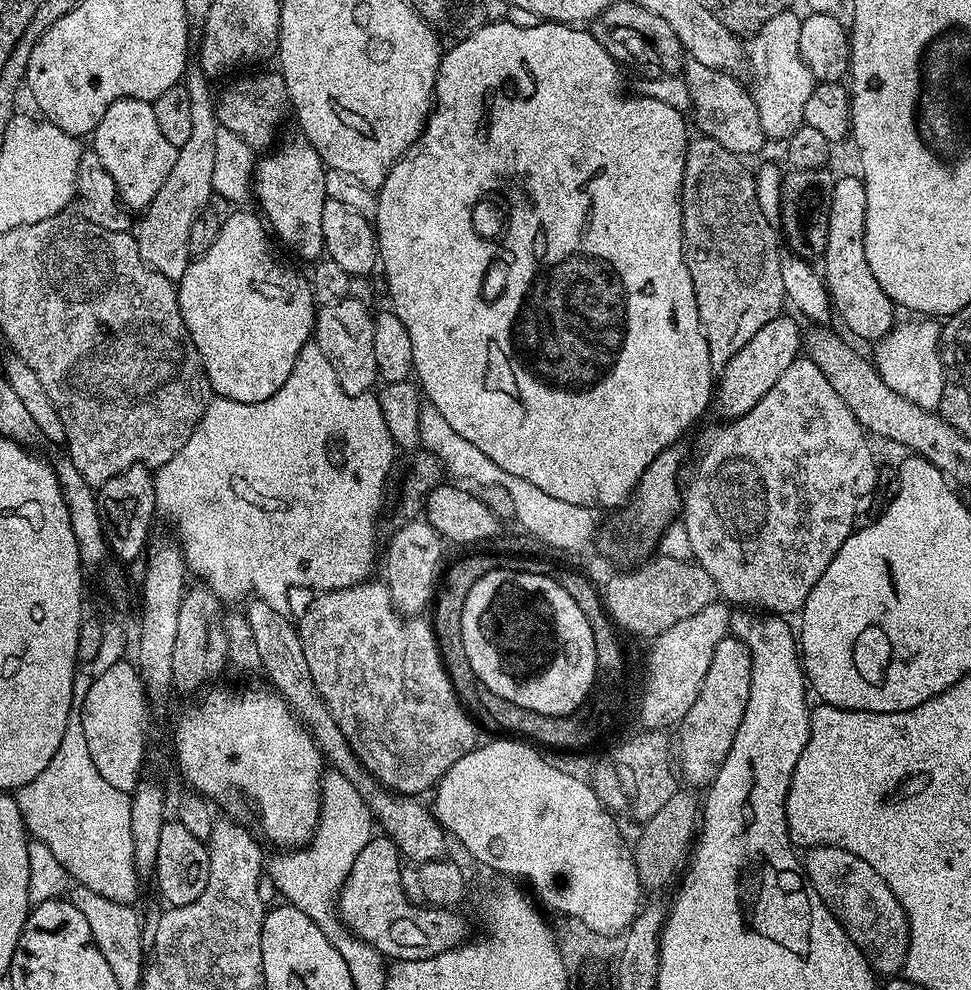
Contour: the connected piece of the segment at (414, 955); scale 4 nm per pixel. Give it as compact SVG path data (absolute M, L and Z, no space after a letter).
M380 834L366 846L362 846L362 854L354 858L354 866L346 878L346 882L340 888L338 897L338 916L344 919L344 924L349 933L358 940L364 940L374 950L378 950L381 956L392 962L402 960L425 960L431 956L437 956L442 952L451 952L453 948L459 948L465 943L464 924L455 915L455 911L447 908L432 908L432 929L427 932L422 925L416 921L417 910L413 902L403 890L403 884L400 881L400 872L402 869L402 857L396 850L396 844L387 836Z

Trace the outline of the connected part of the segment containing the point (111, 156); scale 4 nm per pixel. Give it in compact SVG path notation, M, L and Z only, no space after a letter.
M147 100L114 102L96 127L91 140L103 171L121 189L133 188L136 192L149 188L149 193L155 194L166 182L170 170L174 170L178 155L178 149L170 146L162 130L158 130L154 110Z

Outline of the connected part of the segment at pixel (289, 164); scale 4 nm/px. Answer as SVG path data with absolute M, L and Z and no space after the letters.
M299 142L300 144L284 144L273 156L268 156L264 161L259 161L254 172L254 196L260 199L259 211L266 217L271 231L276 232L288 244L293 244L308 262L321 259L324 252L324 235L322 234L322 206L326 199L326 171L320 155L312 149L311 144Z

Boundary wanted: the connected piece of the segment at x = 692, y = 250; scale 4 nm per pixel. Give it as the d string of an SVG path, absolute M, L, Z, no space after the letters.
M700 134L697 137L697 140L696 137L689 139L688 149L684 152L684 181L680 191L680 205L684 207L684 261L694 286L700 321L704 324L705 332L708 333L708 349L710 350L713 369L722 370L728 365L730 358L734 358L738 354L738 350L742 350L742 346L746 346L746 342L750 342L750 338L754 338L754 334L758 334L758 330L762 330L762 326L766 326L766 322L770 322L775 316L781 315L783 308L780 307L786 304L784 287L782 286L782 266L780 265L782 249L780 249L780 240L776 237L775 230L772 229L775 228L773 221L768 220L766 214L762 214L762 210L758 206L756 178L750 168L748 172L747 166L744 165L745 161L708 136Z

